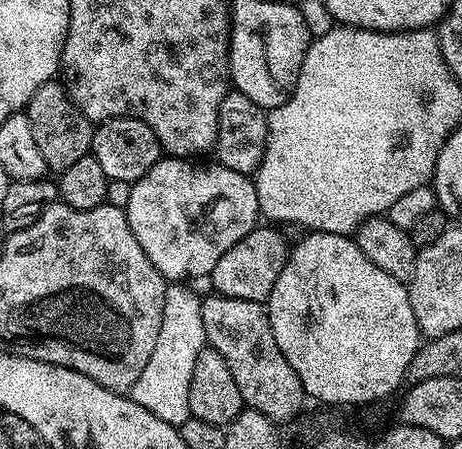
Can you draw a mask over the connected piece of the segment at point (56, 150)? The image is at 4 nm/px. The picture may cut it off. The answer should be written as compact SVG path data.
M55 79L41 85L36 95L32 95L32 99L26 104L24 112L32 127L32 136L40 146L40 155L44 155L44 163L51 174L61 175L68 167L72 167L72 163L91 156L94 148L95 126L80 111L80 107L76 107L76 103L70 97L70 92L66 90L61 80Z

